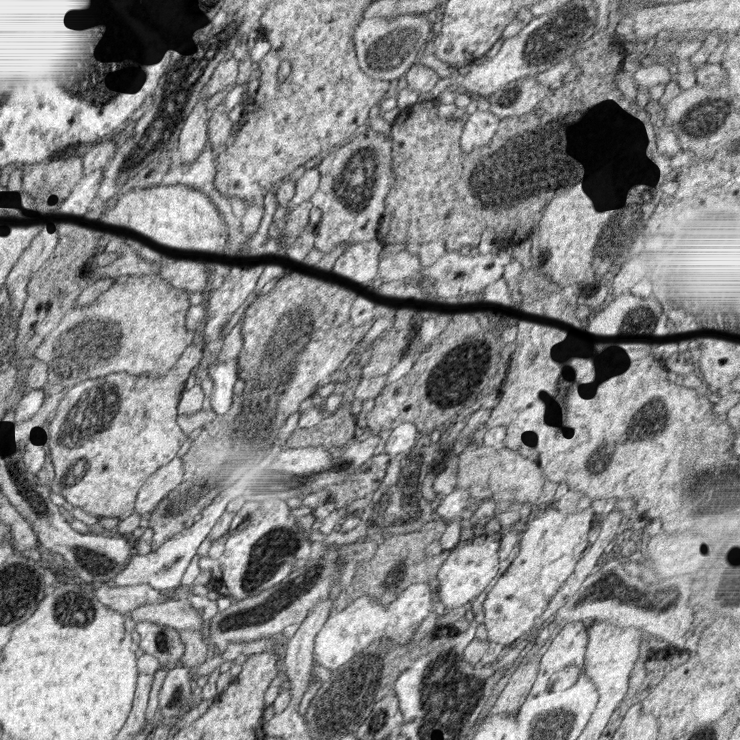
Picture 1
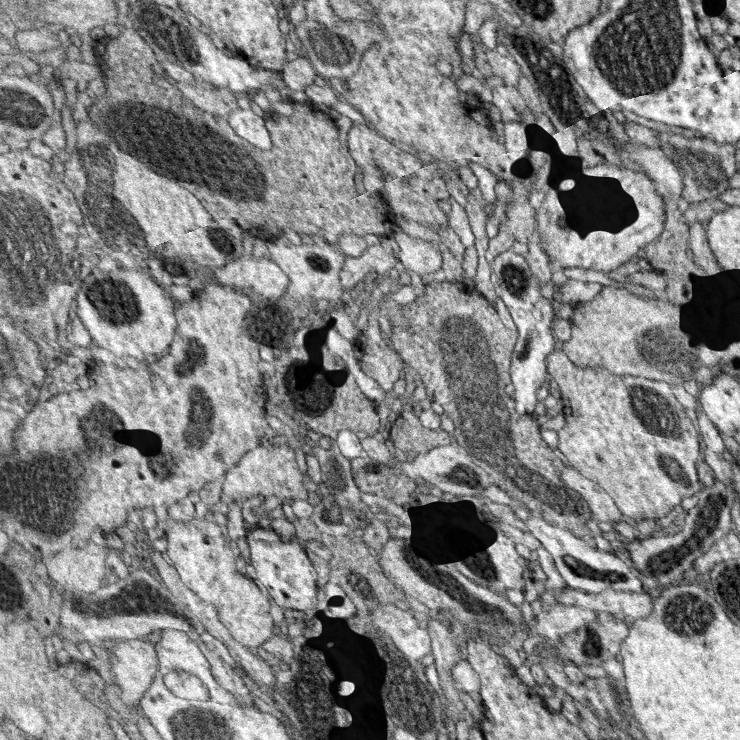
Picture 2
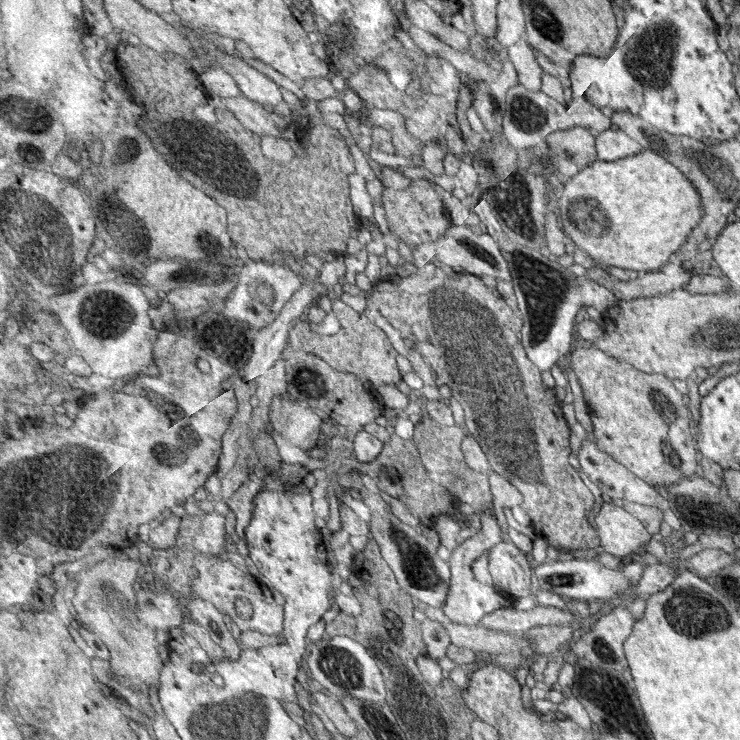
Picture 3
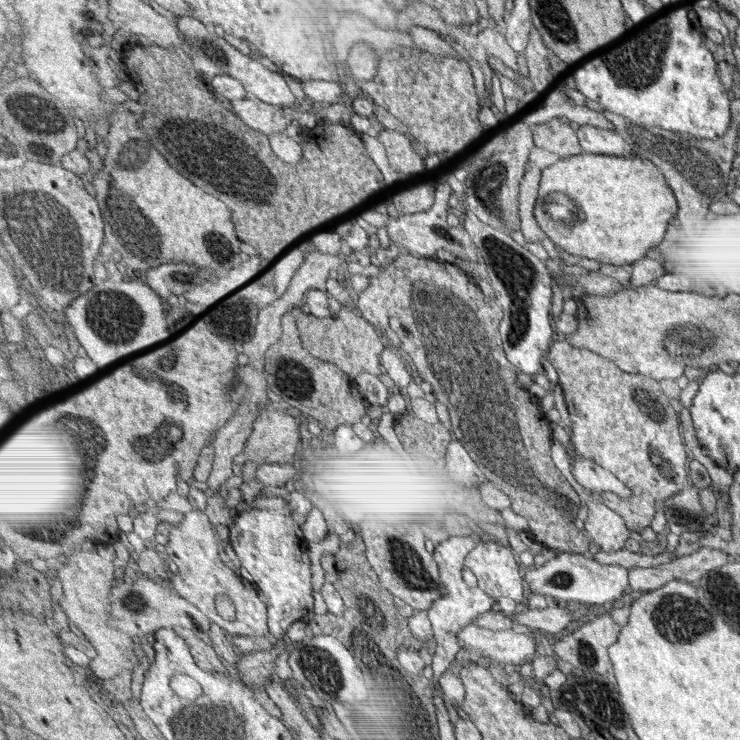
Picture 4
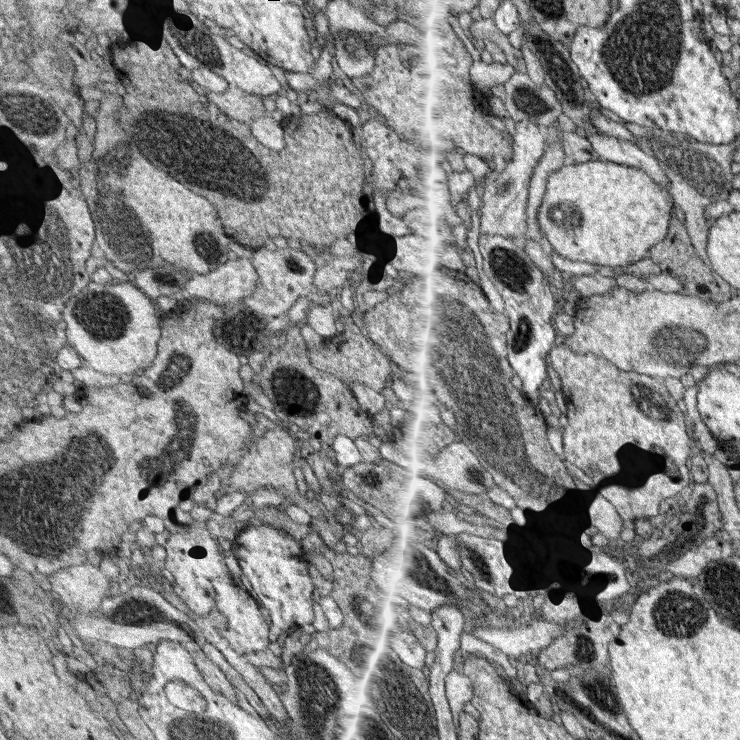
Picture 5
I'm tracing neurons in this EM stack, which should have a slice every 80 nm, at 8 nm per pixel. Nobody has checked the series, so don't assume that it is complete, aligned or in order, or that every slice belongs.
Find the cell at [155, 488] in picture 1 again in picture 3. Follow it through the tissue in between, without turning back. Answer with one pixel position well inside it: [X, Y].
[622, 534]

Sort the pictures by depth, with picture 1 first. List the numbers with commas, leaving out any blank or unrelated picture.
1, 2, 5, 4, 3

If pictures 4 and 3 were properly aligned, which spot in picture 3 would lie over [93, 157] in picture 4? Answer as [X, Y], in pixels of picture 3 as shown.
[80, 156]

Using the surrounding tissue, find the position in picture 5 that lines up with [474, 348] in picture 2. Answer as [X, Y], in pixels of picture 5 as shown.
[465, 336]

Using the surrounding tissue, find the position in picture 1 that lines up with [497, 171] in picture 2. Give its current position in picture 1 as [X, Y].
[255, 183]

